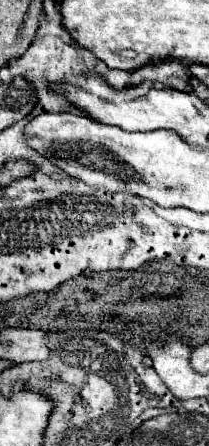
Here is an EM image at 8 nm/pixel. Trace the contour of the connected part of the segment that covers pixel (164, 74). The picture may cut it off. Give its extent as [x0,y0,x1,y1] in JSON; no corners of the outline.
[128,63,190,91]

